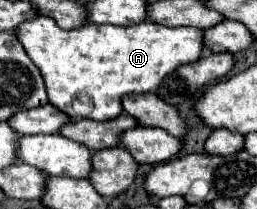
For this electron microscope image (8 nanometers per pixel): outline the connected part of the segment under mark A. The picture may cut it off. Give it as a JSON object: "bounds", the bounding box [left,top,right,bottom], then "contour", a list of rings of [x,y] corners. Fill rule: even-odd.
{"bounds":[16,17,204,121],"contour":[[[36,17],[16,29],[28,57],[40,67],[48,101],[72,119],[110,121],[124,115],[122,97],[156,91],[162,79],[182,65],[202,59],[204,31],[196,27],[166,27],[142,21],[130,27],[86,23],[80,29],[60,29],[52,17]]]}

